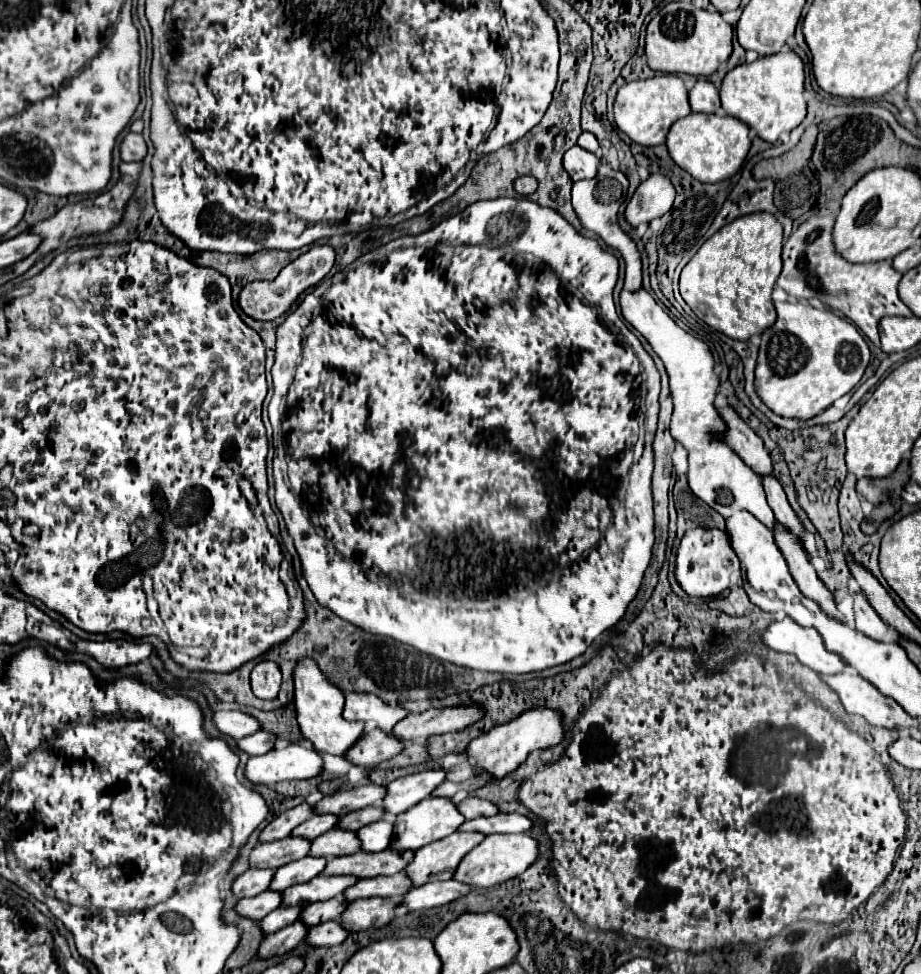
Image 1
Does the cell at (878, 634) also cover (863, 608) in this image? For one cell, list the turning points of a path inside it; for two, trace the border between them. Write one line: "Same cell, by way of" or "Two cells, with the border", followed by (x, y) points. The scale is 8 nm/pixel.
Same cell, by way of (874, 620)

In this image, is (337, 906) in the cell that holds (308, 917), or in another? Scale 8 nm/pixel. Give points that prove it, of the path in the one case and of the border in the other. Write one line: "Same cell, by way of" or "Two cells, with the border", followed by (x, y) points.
Same cell, by way of (316, 912)

